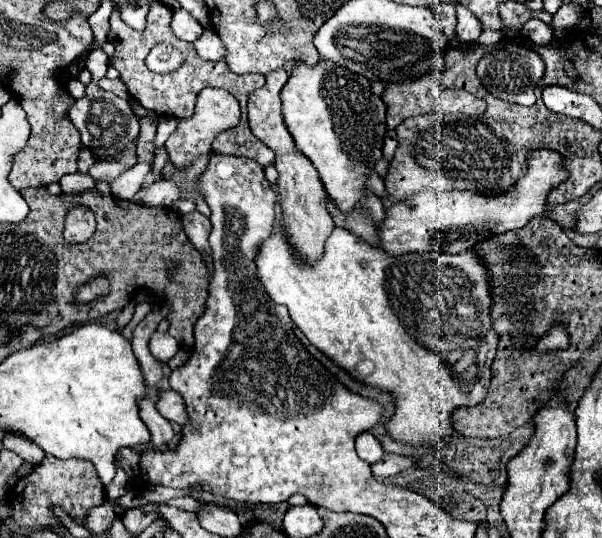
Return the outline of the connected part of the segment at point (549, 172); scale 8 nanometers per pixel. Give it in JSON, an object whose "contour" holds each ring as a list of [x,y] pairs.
{"contour":[[[531,150],[527,154],[527,174],[521,176],[521,180],[507,192],[487,196],[475,190],[421,190],[407,200],[385,208],[385,220],[379,226],[379,248],[383,248],[389,256],[409,252],[467,252],[489,236],[519,230],[527,226],[531,218],[543,216],[549,192],[567,178],[569,174],[563,168],[561,152]]]}

